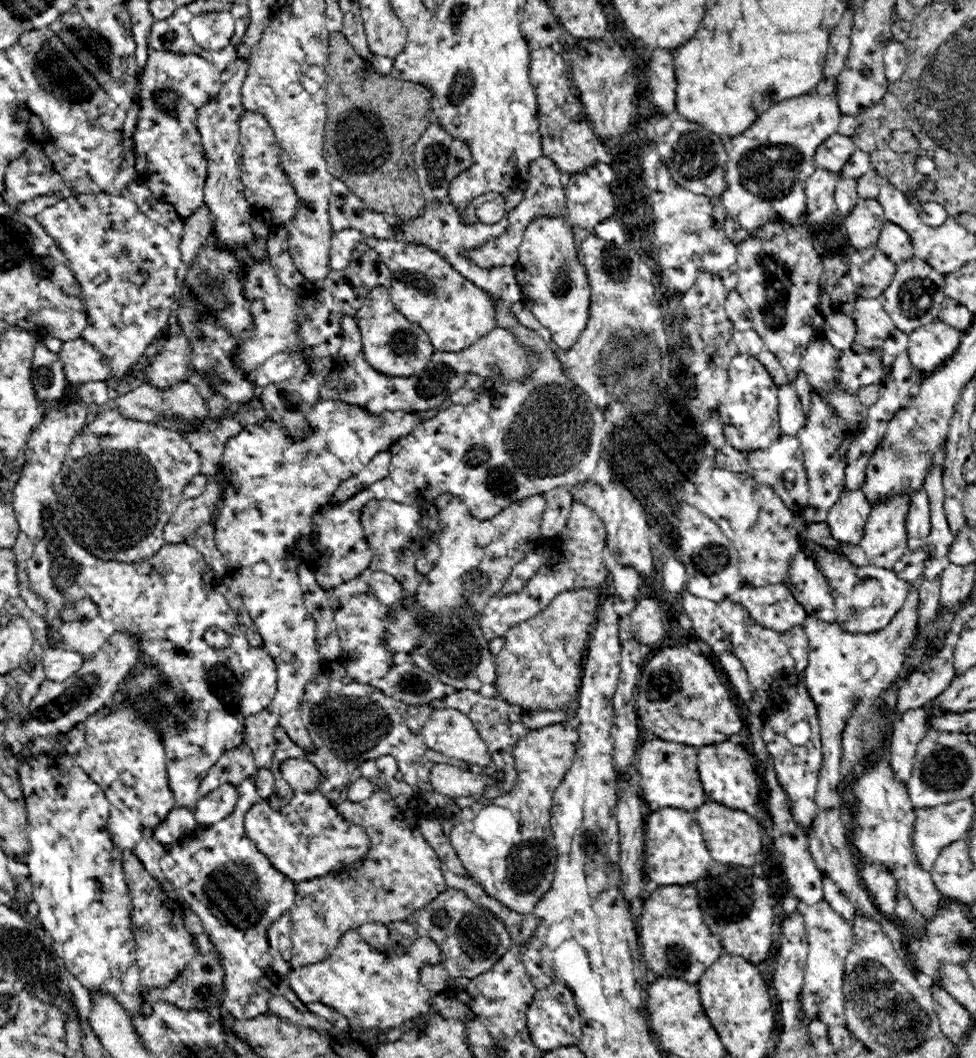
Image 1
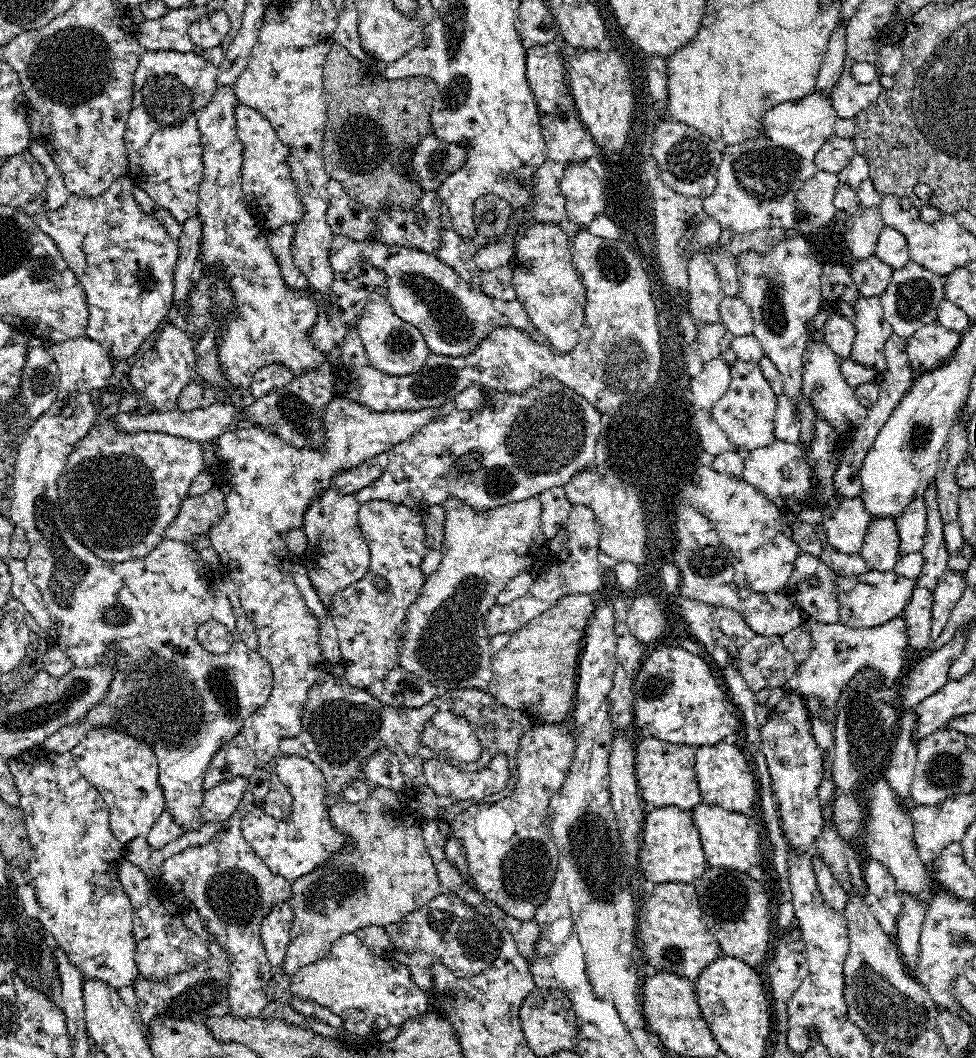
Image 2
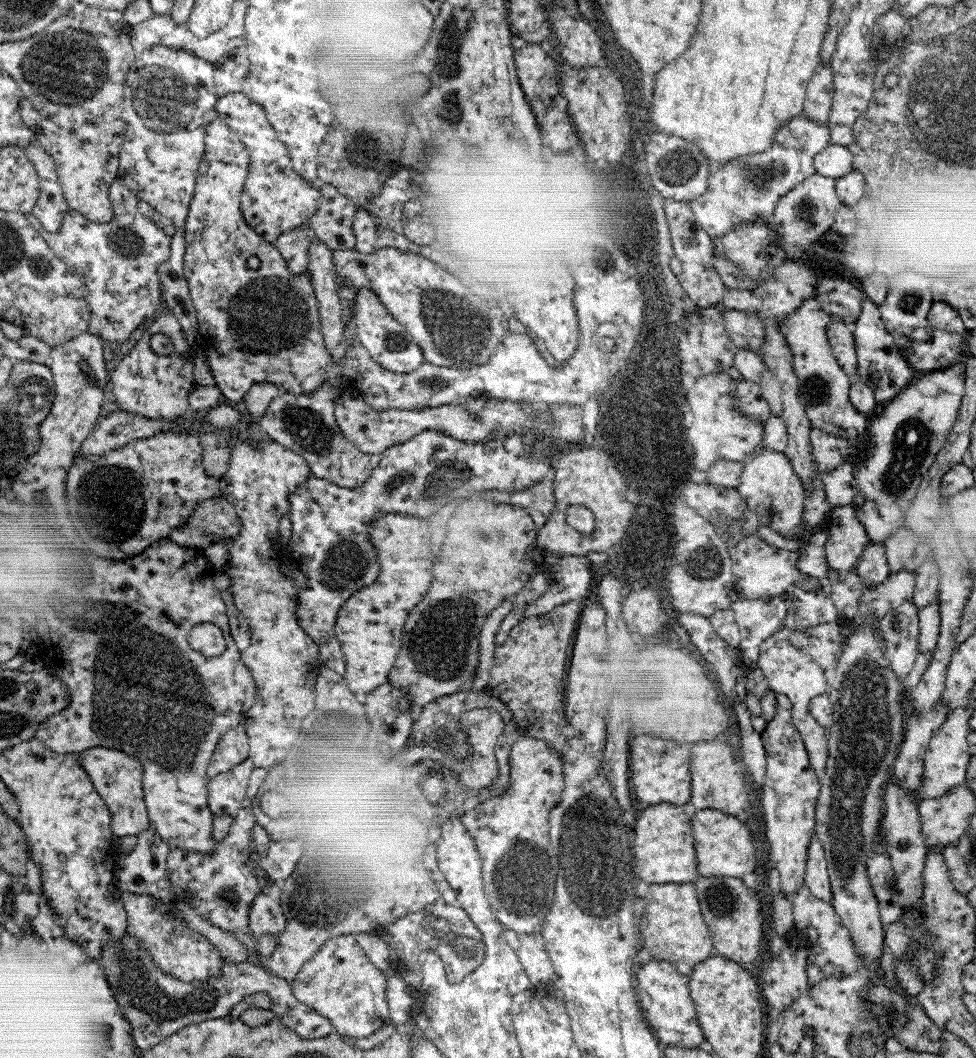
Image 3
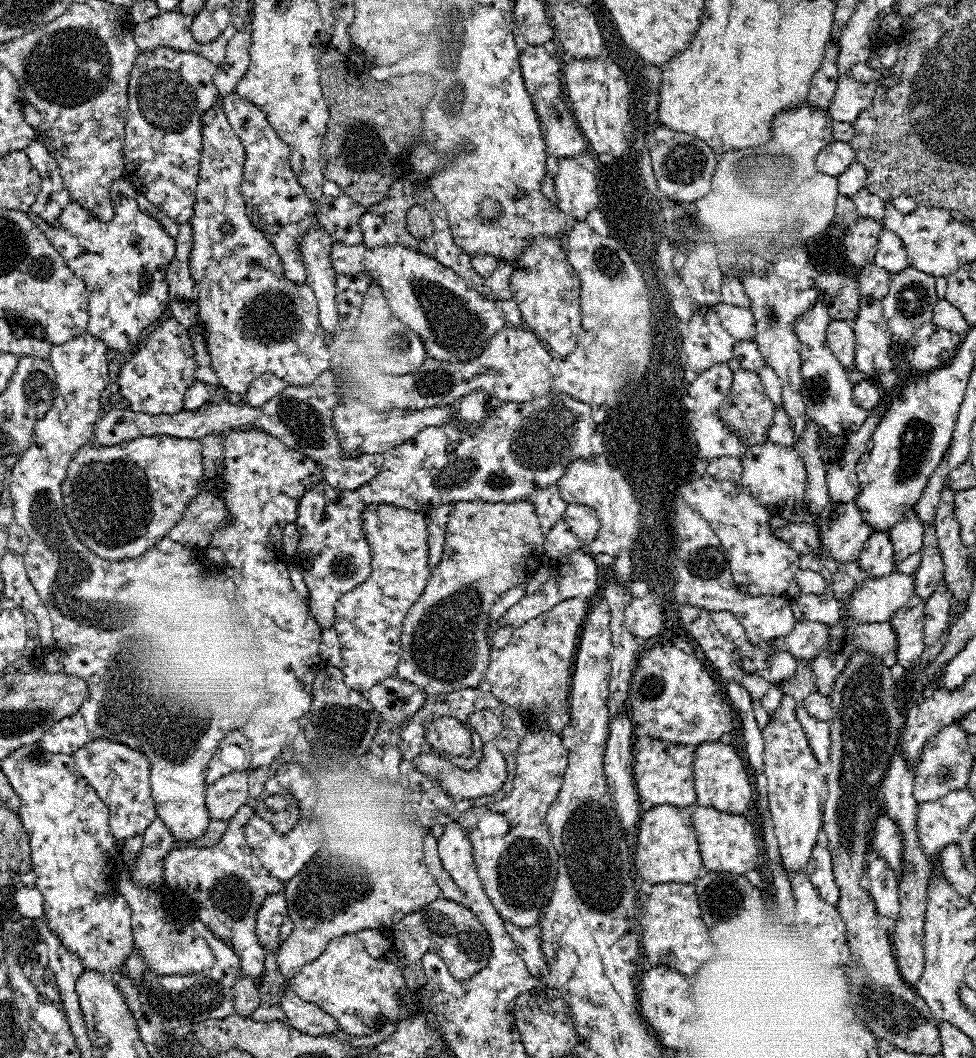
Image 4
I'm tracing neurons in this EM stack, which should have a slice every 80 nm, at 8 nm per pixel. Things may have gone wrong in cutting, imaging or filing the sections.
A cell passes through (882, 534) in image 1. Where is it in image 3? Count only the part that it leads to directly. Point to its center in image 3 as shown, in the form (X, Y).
(873, 568)

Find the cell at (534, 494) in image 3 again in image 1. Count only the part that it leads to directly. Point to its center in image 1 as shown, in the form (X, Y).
(559, 502)

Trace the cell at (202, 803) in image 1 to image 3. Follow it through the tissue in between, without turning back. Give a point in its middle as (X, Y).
(227, 792)

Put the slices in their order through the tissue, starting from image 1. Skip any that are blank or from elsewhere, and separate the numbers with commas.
1, 2, 4, 3

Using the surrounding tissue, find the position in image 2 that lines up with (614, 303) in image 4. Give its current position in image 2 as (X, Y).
(614, 303)

